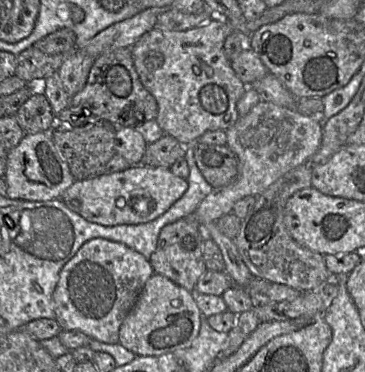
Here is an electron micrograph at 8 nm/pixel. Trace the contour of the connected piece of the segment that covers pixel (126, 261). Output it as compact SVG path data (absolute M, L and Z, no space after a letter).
M95 238L62 267L53 292L55 320L62 330L80 331L97 341L119 343L119 330L154 270L142 254L123 243Z

